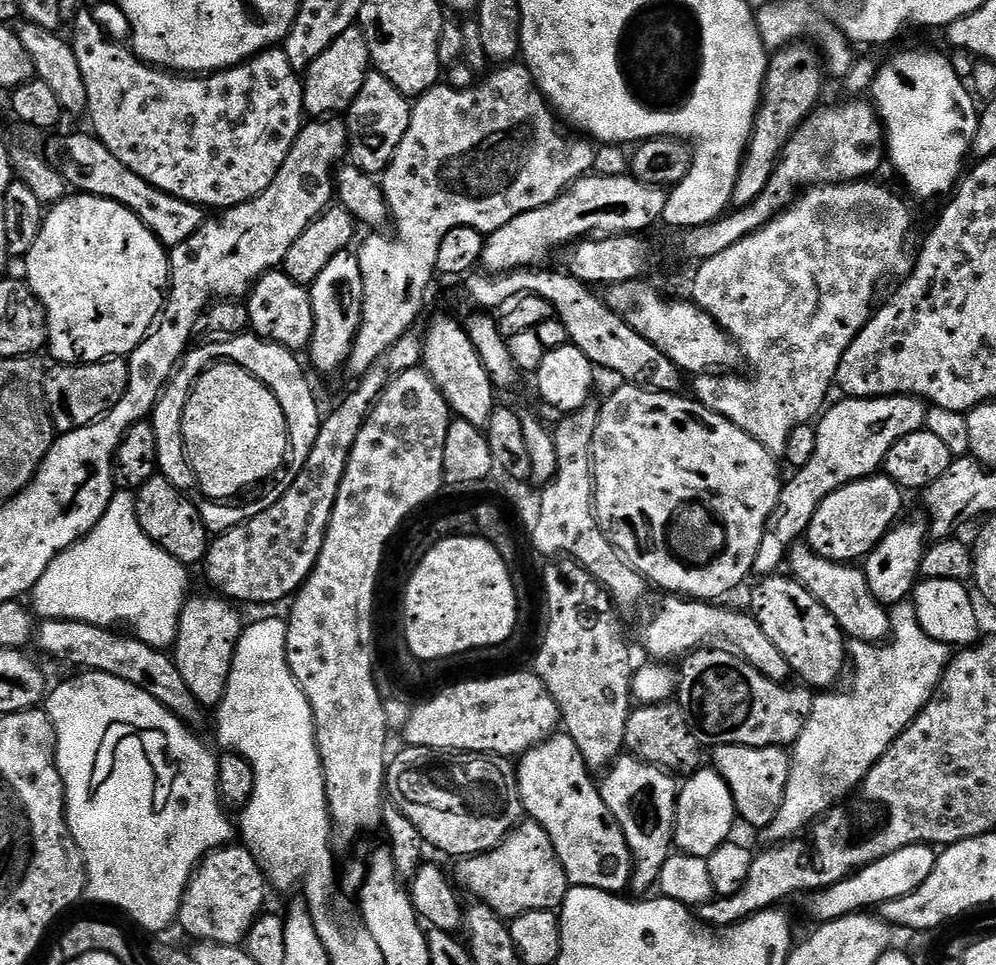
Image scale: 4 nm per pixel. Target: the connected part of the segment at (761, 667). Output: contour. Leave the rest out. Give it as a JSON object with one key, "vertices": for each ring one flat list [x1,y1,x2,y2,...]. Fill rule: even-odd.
{"vertices":[[668,594,656,608,652,621,644,628,644,648,649,657,656,660,683,658,705,646,727,646,748,664,753,664,761,674,779,684,785,683,793,675,790,662,782,655,782,650,770,642,766,630,758,626,755,616,744,612,731,612,712,602,693,600,679,594]]}

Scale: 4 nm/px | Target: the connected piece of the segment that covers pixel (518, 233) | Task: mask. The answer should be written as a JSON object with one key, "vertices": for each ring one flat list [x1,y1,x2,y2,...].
{"vertices":[[595,174,582,176,572,183,562,195,554,198,554,202,550,202,546,206,538,206,538,210,518,214,518,218,506,222,506,226,502,226,490,233,484,241,480,264,483,271,488,274,528,270,533,266,543,265,540,263,555,248,560,248,563,244,568,244,567,246,575,245,593,234,644,234,644,231,651,224,657,223,659,225,661,223,667,201,665,189,638,182,630,174,619,176,618,178,606,178]]}

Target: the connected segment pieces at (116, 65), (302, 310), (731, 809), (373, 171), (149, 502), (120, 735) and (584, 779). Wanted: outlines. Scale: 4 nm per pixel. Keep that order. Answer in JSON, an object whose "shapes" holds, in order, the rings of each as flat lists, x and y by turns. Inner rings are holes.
{"shapes":[[[77,11,73,15,77,16,72,20,70,43,74,54,78,58,78,66,82,70,82,78,86,82,86,94,88,95,86,116,92,119,93,129,91,128,91,131,96,139,104,143,106,150,110,150,110,154,114,154,114,158,118,158,118,162,130,166,130,170,134,170,134,174,146,178,146,182,150,182,150,186,154,186,174,198,182,198,191,204,198,204,205,210,211,210,211,208,231,210,237,208,239,204,250,202,256,196,261,196,270,186,270,182,274,182,278,170,282,170,282,162,286,162,286,154,290,154,290,150,294,146,301,128,306,123,302,76,301,73,293,72,290,66,290,58,286,58,283,47,267,48,265,52,260,52,257,56,251,56,249,60,244,61,242,64,235,64,233,68,225,68,222,72,211,74,173,74,171,71,161,70,153,65,144,63,132,51,131,47,124,45,123,48,122,45,108,40,107,34,100,29,99,22,90,13,84,11]],[[273,270,260,277,246,297,251,331,264,340,272,340,300,354,311,345,314,334,314,310,309,289,294,282,283,270]],[[704,766,683,781,676,798,676,835,674,844,688,856,707,858,718,846,729,843,732,827,738,824,736,802,727,781,715,767]],[[369,71,366,82,362,82,362,90,358,90,358,98,354,98,346,113,347,155,353,166,374,177,383,174,390,166,394,154,398,154,398,146,402,146,406,130,410,130,411,113,409,97,401,94,398,86,394,86,394,82,390,82,390,78,386,78,381,72]],[[159,474,151,476,141,488,135,489,134,495,138,522,145,534,179,564,199,565,207,556,210,543,210,533,200,517,199,507,191,504,185,493,179,492,165,476]],[[84,670,76,674,73,680,62,681,53,692,51,689,47,693,46,711,56,731,56,765,64,779,64,802,68,813,68,825,80,853,84,856,87,895,89,897,92,895,100,904,113,904,114,907,129,912,142,927,149,928,152,932,160,932,171,924,173,927,174,921,180,915,180,903,188,888,188,881,191,880,197,864,208,853,216,848,225,847,231,841,228,839,232,836,232,824,228,821,229,813,220,798,217,757,215,755,212,757,196,741,197,733,193,729,183,724,170,710,166,710,166,706,158,703,153,696,146,694,146,690,105,672]],[[553,734,541,744,536,744,529,752,519,757,515,765,516,785,520,791,520,801,527,819,534,821,554,842,554,850,568,875,569,885,578,888,593,888,603,892,623,893,632,879,632,851,626,838,606,802,600,796,597,781,592,781,593,773,582,758,582,750,574,746,574,738,567,734]]]}

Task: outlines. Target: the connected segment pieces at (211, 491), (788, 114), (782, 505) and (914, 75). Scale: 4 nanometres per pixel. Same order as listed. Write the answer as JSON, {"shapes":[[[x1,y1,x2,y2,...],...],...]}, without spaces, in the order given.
{"shapes":[[[228,361,213,363,201,372,204,373,197,375,183,408,184,449,191,462,195,485,202,492,200,494,207,500,228,502,246,488,272,477,281,468,284,460,287,461,290,452,288,423,277,398,255,373]],[[808,42,790,43,779,49,768,61,760,110,756,114,756,124,752,127,744,161,740,163,738,182,734,186,731,203,733,209,750,206,754,198,766,190,766,182,770,182,770,174,774,174,776,163,780,161,781,150,788,145,788,139,804,125,805,118,812,115,821,103,826,64,821,53,811,43,804,43]],[[878,396,871,400,844,398,841,401,841,404,836,404,833,408,831,405,819,417,816,424,818,442,814,446,814,454,810,457,810,462,806,462,806,466,795,469,791,473,792,477,789,480,787,477,783,481,780,501,766,522,762,543,758,545,758,554,754,558,752,571,757,577,763,578,781,571,782,565,787,561,789,549,807,533,810,518,814,518,814,510,818,510,818,506,830,494,834,494,834,490,855,480,865,480,868,476,877,475,883,469,884,459,894,446,894,442,906,438,906,434,919,432,924,428,926,404,915,396]],[[920,48,913,52,898,53,889,64,879,65,876,81,870,89,870,100,875,104,884,126,887,159,890,164,892,160,905,186,920,200,936,200,944,195,947,197,957,187,965,171,964,159,969,159,972,139,976,136,980,121,978,104,977,108,975,104,977,101,969,85,960,80,958,74,954,74,951,59,945,53,943,56,940,52,923,52]]]}

